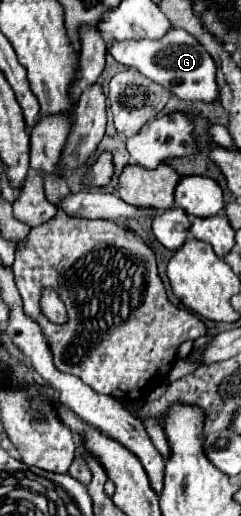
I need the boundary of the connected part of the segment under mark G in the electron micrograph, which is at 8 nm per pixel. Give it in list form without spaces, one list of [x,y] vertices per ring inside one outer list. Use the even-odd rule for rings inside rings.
[[[172,28],[172,34],[164,36],[160,42],[114,42],[112,56],[126,66],[138,68],[146,78],[160,82],[170,94],[188,102],[218,102],[220,88],[216,82],[216,64],[204,46],[192,38],[186,30]]]

